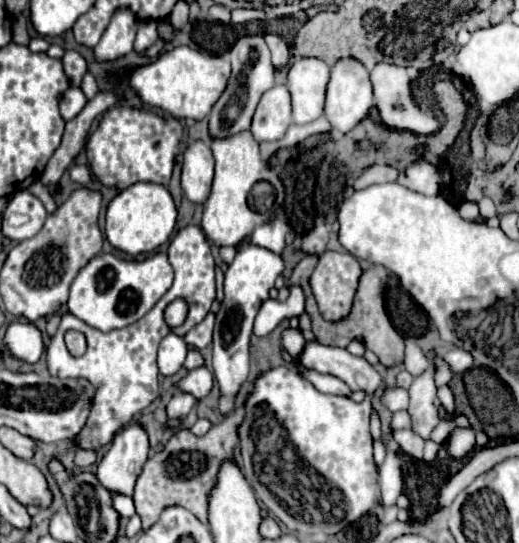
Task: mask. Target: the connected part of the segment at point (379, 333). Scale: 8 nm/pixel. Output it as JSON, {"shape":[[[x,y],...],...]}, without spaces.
{"shape":[[[303,257],[295,269],[293,269],[293,275],[289,279],[291,285],[299,285],[305,293],[305,311],[307,315],[311,317],[311,325],[313,325],[313,333],[317,337],[319,343],[323,345],[335,345],[335,347],[347,347],[355,337],[363,337],[365,339],[365,347],[371,349],[381,365],[385,367],[395,367],[399,363],[403,363],[403,337],[395,331],[395,327],[391,325],[387,313],[385,313],[385,307],[383,307],[383,287],[387,283],[387,269],[383,269],[381,265],[375,265],[367,271],[363,271],[361,275],[361,281],[359,281],[359,289],[357,289],[357,295],[355,295],[355,303],[353,303],[353,309],[349,313],[349,317],[337,321],[337,323],[329,323],[325,321],[319,311],[317,311],[317,305],[315,305],[315,297],[311,293],[311,287],[309,287],[309,275],[315,267],[317,259],[315,257]]]}

